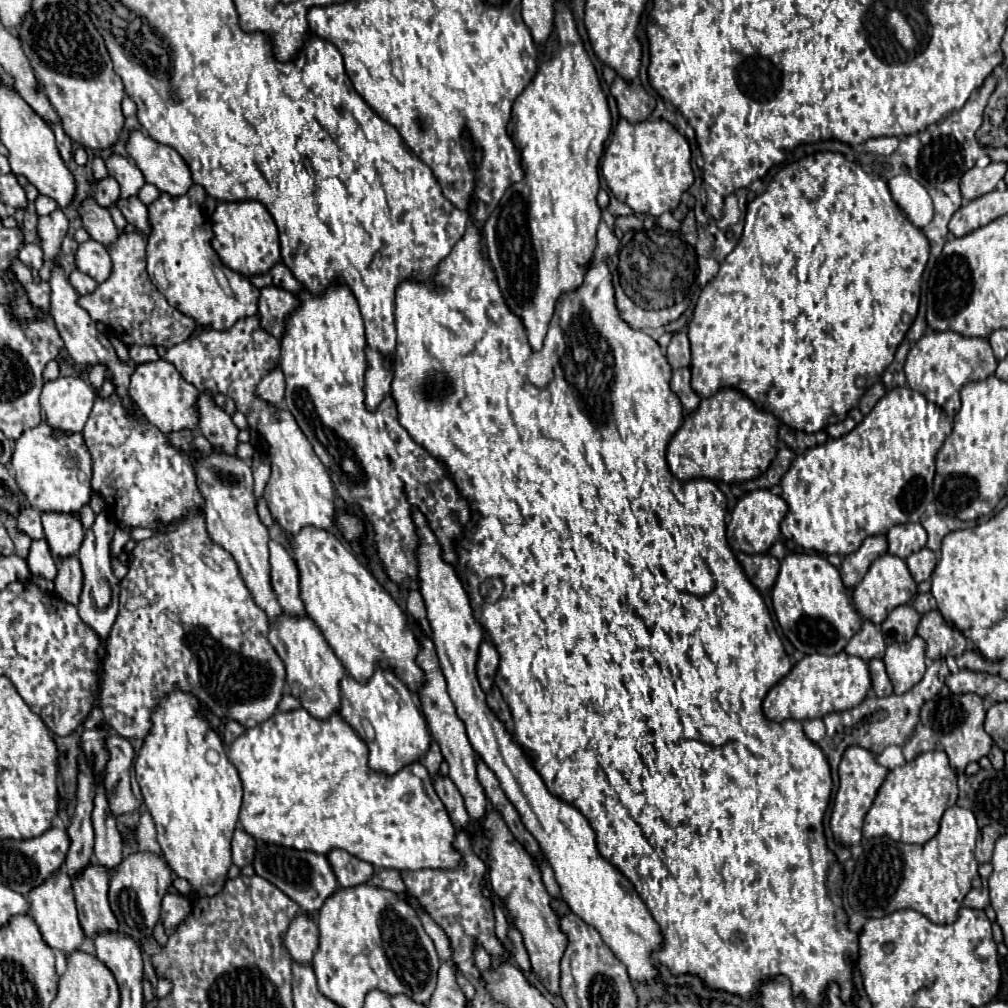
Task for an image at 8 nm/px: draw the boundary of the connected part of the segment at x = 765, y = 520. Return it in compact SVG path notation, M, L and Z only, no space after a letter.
M753 490L749 494L745 494L733 508L731 514L731 522L727 524L727 540L729 546L739 548L747 554L761 554L767 552L773 542L781 536L779 532L779 524L787 514L787 504L783 502L781 496L771 494L769 490Z

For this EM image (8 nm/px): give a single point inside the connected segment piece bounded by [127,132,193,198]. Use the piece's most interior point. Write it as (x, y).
(162, 166)

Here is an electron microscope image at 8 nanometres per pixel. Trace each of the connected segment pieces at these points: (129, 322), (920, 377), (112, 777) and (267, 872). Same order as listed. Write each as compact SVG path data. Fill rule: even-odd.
M139 232L121 234L117 242L109 248L113 260L113 272L109 280L99 284L95 292L81 296L79 304L89 312L93 320L103 322L113 332L123 332L121 340L125 346L147 344L147 346L161 346L171 348L173 344L185 342L195 332L195 320L181 314L177 308L169 306L163 294L155 288L151 278L147 276L147 240Z
M953 330L947 332L931 332L925 334L907 354L904 373L906 376L907 390L915 390L923 394L929 402L941 406L949 416L955 416L961 402L959 390L963 384L971 380L983 380L991 376L997 368L997 360L993 356L991 344L987 338L967 338L955 334Z
M111 734L107 740L111 760L107 764L105 774L105 790L107 790L107 802L113 816L121 816L123 812L133 812L139 808L139 802L131 794L129 784L129 770L135 758L135 752L129 744L129 740L121 738L119 734Z
M257 842L253 866L261 878L275 884L293 902L297 902L305 914L311 914L311 918L315 918L315 914L319 912L319 906L323 906L323 902L327 898L331 898L331 894L335 894L335 890L339 890L339 882L335 882L335 874L331 870L331 864L327 862L327 858L323 854L299 852L293 848Z

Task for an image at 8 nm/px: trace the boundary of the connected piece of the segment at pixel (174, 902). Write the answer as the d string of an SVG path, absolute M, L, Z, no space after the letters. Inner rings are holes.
M167 894L161 904L161 920L165 926L165 934L171 936L191 914L191 902L179 894Z

